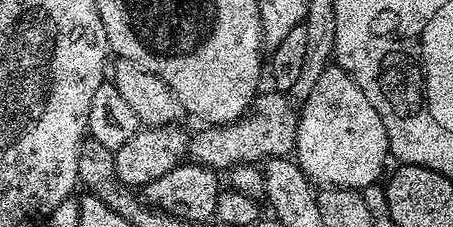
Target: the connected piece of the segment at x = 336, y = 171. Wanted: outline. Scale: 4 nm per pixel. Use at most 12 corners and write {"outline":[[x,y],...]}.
{"outline":[[341,66],[301,103],[294,154],[318,188],[361,192],[390,154]]}

